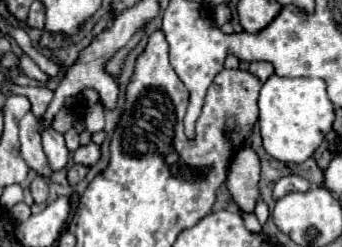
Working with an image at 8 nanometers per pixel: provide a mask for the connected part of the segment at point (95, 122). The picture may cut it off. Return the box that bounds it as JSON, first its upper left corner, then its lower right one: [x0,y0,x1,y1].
[85,105,105,133]

